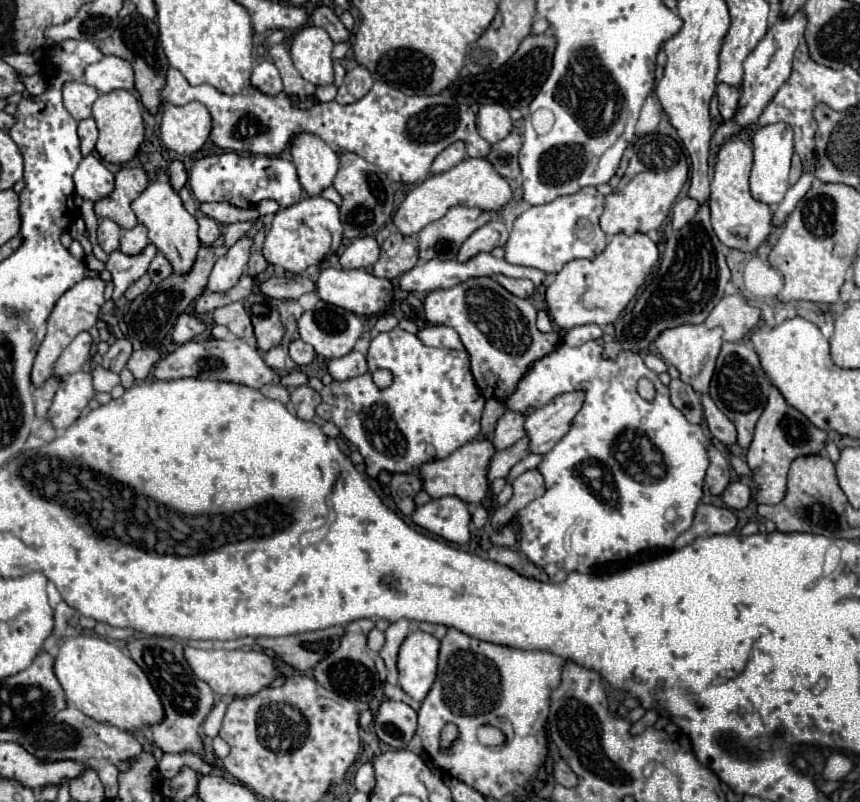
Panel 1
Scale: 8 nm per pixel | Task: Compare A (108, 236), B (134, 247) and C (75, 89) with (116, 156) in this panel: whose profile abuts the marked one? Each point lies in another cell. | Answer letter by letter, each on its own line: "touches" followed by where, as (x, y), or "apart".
A: apart
B: apart
C: touches (93, 104)

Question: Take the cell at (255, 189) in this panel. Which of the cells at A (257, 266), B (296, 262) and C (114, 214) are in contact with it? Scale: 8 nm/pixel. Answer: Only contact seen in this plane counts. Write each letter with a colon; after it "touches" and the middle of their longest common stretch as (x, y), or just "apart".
A: apart
B: touches (292, 203)
C: apart

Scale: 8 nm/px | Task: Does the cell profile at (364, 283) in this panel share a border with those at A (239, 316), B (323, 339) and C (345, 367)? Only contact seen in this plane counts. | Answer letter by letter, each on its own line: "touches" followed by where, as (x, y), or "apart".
A: apart
B: touches (342, 307)
C: apart

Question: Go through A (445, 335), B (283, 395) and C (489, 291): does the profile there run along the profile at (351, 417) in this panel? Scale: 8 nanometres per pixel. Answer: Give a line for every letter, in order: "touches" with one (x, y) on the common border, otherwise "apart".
A: touches (435, 346)
B: apart
C: touches (478, 388)

